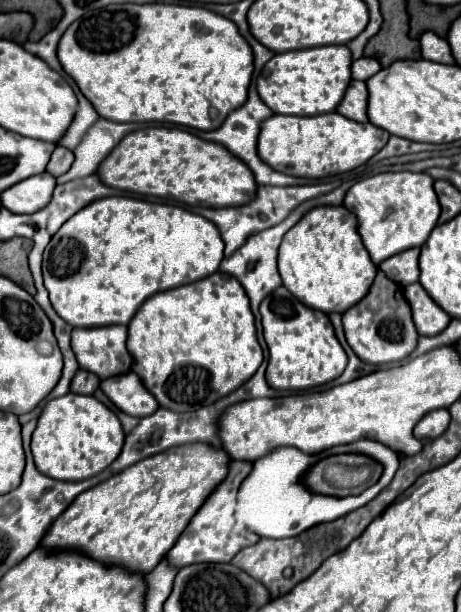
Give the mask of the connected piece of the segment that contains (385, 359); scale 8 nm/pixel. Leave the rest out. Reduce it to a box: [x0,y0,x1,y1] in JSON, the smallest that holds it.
[342,270,418,364]

